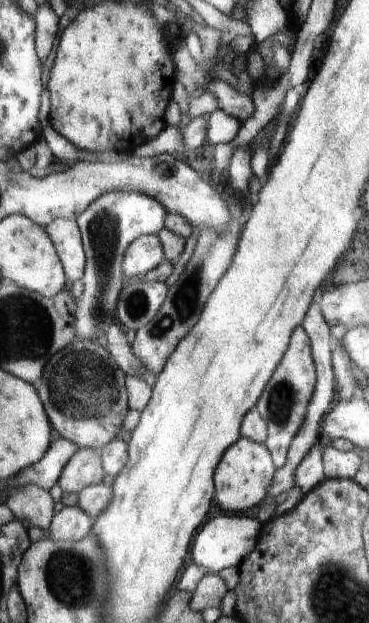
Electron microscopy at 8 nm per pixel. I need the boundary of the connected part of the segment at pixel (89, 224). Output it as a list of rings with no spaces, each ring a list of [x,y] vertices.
[[[118,190],[118,192],[108,192],[100,197],[85,213],[80,214],[76,219],[79,223],[83,236],[83,246],[86,248],[86,273],[83,275],[84,294],[78,299],[77,315],[79,321],[76,322],[76,334],[84,340],[98,341],[98,336],[104,336],[113,325],[118,322],[118,305],[120,294],[123,293],[126,276],[123,274],[123,255],[127,253],[128,246],[136,238],[147,235],[159,235],[160,230],[166,227],[168,212],[160,202],[156,202],[150,195],[140,194],[140,192]]]

